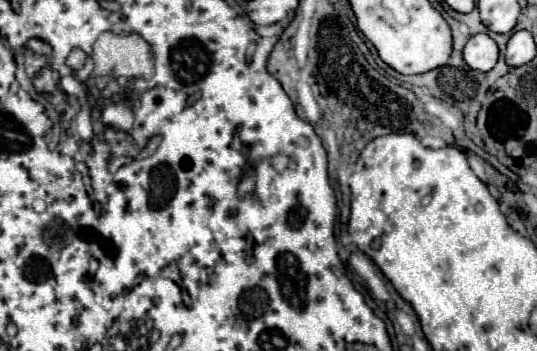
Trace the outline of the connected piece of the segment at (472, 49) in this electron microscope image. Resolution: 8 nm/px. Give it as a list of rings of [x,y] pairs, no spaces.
[[[474,34],[464,46],[464,62],[472,70],[488,72],[498,60],[498,46],[488,34]]]

